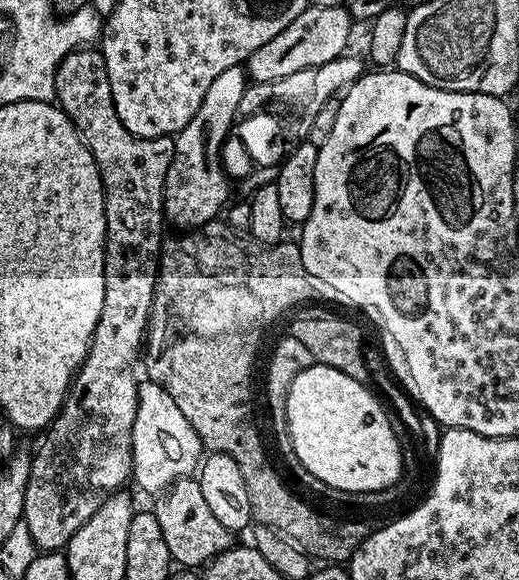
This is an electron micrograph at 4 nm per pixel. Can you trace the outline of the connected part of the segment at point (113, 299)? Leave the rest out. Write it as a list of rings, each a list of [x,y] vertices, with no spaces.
[[[87,45],[78,48],[78,50],[72,53],[68,53],[64,57],[64,61],[60,61],[60,65],[56,69],[54,93],[57,106],[62,108],[62,112],[69,117],[72,126],[78,130],[78,135],[82,139],[83,145],[92,153],[102,178],[102,196],[106,198],[106,252],[104,253],[104,305],[100,309],[100,321],[96,321],[94,339],[90,342],[90,348],[80,365],[80,369],[74,374],[74,381],[70,384],[70,390],[66,392],[66,402],[62,404],[61,409],[58,411],[58,416],[50,422],[50,426],[45,428],[44,434],[41,436],[43,439],[39,441],[38,448],[32,451],[30,455],[30,472],[28,473],[28,481],[24,489],[22,517],[28,527],[28,532],[31,534],[31,540],[39,552],[62,551],[65,548],[66,542],[76,533],[76,529],[80,529],[80,525],[84,525],[84,521],[88,521],[88,517],[92,517],[92,513],[96,513],[96,509],[100,509],[100,505],[104,505],[107,497],[123,490],[127,486],[126,482],[128,484],[131,482],[134,470],[132,425],[136,421],[138,384],[140,382],[140,376],[134,372],[134,366],[137,363],[139,366],[140,352],[144,347],[144,338],[150,321],[150,311],[154,308],[154,289],[158,286],[158,264],[160,262],[160,252],[164,246],[164,234],[162,235],[162,223],[164,224],[164,212],[162,210],[164,181],[168,173],[168,165],[172,165],[172,157],[174,156],[174,140],[171,136],[165,135],[155,139],[145,139],[144,137],[136,137],[132,133],[128,133],[128,129],[124,129],[124,125],[116,113],[116,105],[112,101],[112,85],[108,81],[108,69],[104,65],[104,57],[101,50]]]

